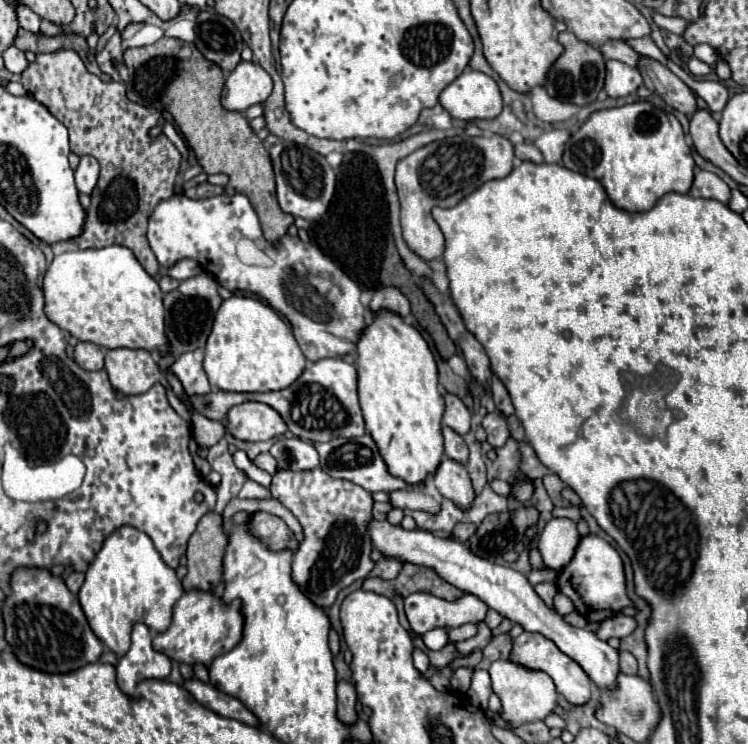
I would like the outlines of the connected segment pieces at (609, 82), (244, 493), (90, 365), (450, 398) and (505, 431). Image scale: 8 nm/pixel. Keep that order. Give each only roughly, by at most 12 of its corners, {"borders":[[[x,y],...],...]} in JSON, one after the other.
{"borders":[[[607,60],[607,96],[627,96],[643,86],[637,68]],[[245,480],[239,498],[271,498],[267,488]],[[91,344],[75,346],[75,362],[85,370],[101,370],[105,352]],[[453,394],[445,396],[443,424],[459,436],[471,430],[467,406]],[[487,414],[481,424],[487,442],[499,448],[509,438],[505,416]]]}

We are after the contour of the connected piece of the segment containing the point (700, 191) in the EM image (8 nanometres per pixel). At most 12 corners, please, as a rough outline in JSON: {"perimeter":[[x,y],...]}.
{"perimeter":[[695,172],[689,194],[727,204],[729,186],[717,174]]}

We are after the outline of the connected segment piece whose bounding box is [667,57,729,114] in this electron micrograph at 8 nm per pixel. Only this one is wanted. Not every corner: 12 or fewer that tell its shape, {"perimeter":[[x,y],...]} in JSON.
{"perimeter":[[667,57],[667,67],[713,114],[719,114],[727,100],[723,82],[693,80],[681,66]]}

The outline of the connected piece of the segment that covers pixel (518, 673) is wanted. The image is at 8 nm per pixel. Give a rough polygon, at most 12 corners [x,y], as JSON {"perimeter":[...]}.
{"perimeter":[[513,660],[489,668],[501,716],[545,720],[559,694],[551,676]]}

